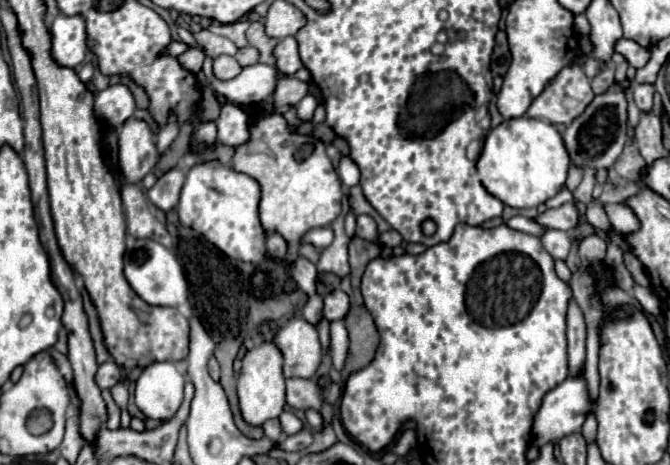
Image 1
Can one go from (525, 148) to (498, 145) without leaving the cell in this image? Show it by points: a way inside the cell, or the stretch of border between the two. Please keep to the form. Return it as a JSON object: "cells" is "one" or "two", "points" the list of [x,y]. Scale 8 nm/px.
{"cells":"one","points":[[511,147]]}

